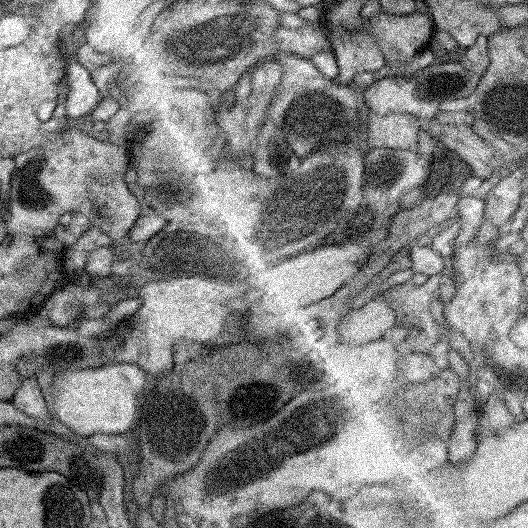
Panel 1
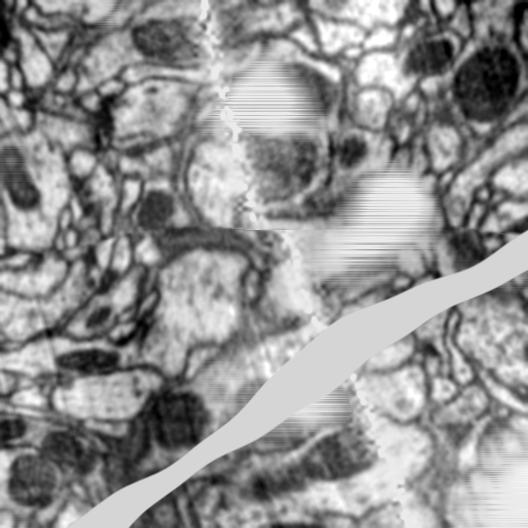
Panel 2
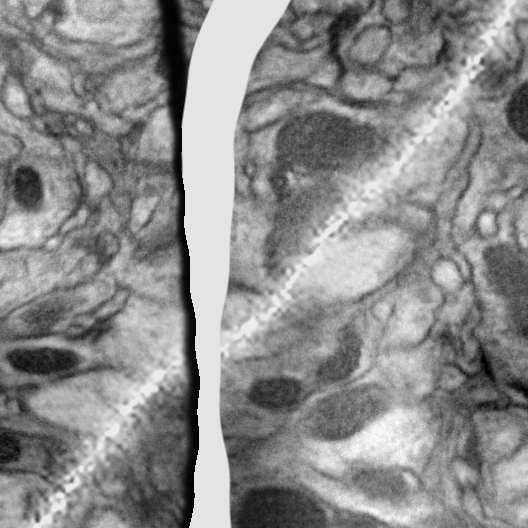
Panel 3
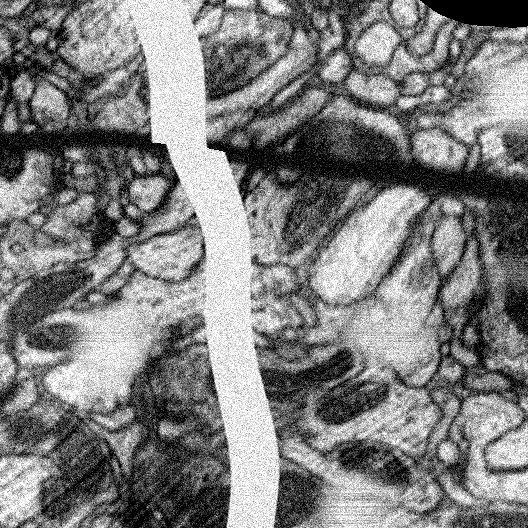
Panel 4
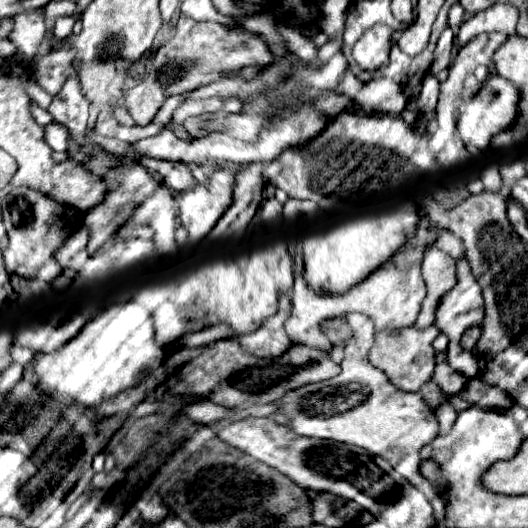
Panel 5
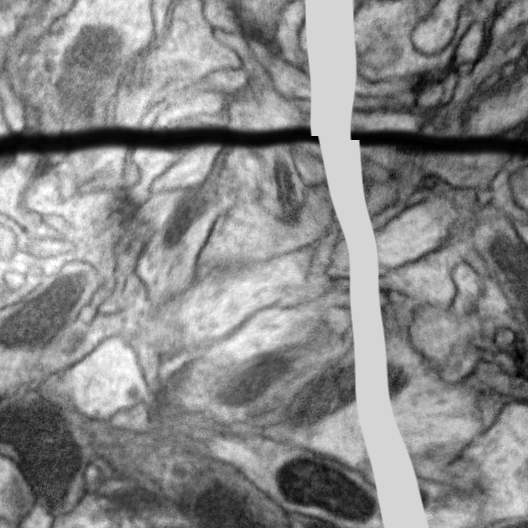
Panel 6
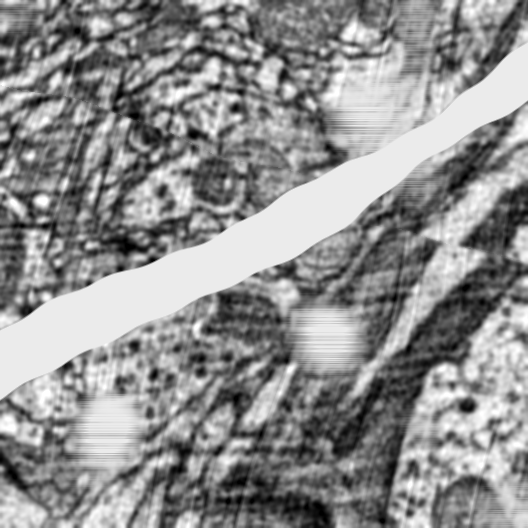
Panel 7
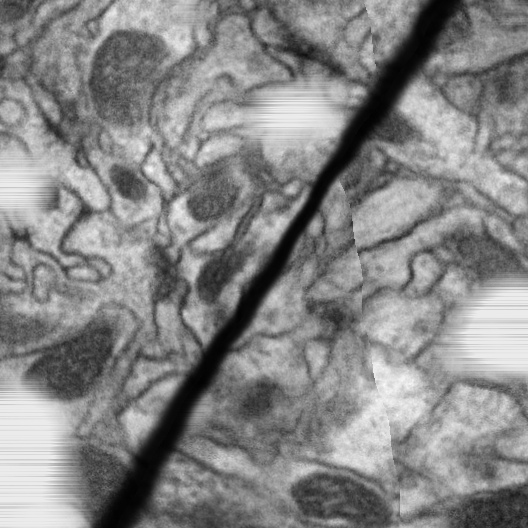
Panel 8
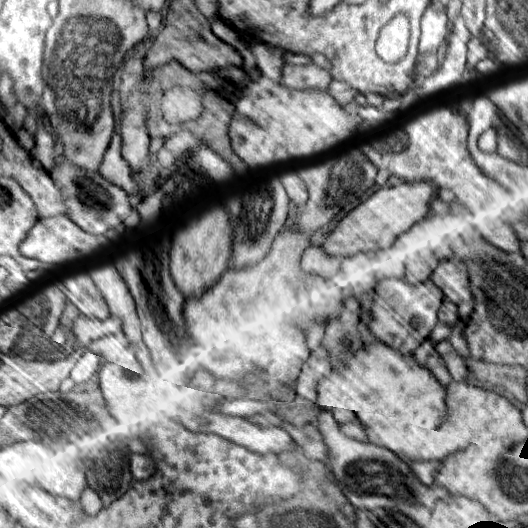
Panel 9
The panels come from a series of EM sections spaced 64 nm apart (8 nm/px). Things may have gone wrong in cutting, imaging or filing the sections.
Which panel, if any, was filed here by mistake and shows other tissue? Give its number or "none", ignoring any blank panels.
7

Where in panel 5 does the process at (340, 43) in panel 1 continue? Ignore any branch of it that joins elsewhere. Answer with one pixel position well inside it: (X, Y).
(389, 97)

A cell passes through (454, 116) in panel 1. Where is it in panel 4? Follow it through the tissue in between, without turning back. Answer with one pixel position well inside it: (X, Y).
(443, 157)

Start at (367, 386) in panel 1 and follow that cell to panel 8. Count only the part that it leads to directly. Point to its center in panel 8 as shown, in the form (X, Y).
(404, 324)

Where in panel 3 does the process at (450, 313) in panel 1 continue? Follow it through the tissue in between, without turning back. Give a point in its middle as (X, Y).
(519, 331)

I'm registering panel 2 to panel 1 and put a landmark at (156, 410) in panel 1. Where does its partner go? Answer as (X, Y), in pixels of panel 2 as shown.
(161, 407)

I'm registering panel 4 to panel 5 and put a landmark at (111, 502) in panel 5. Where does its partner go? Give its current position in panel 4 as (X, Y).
(129, 514)

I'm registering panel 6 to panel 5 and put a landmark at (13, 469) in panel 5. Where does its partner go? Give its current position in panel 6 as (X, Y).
(0, 474)

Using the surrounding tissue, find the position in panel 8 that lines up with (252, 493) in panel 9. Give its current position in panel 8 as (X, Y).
(204, 509)

